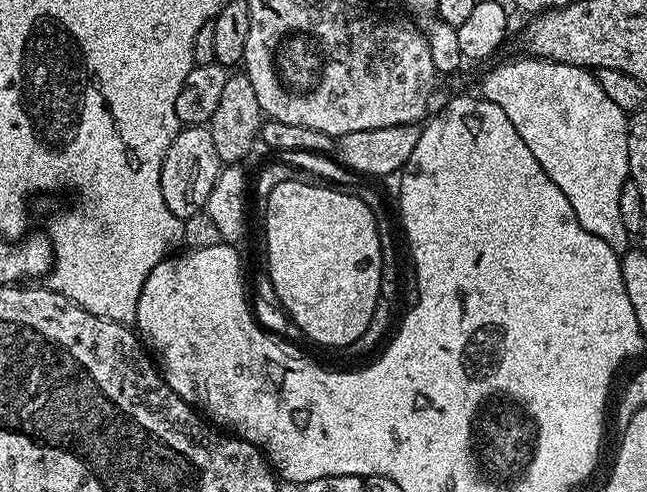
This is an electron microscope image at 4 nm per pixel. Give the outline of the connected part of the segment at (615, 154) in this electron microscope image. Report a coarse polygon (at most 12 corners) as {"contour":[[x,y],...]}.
{"contour":[[525,55],[478,89],[582,230],[623,254],[628,117],[589,69]]}

